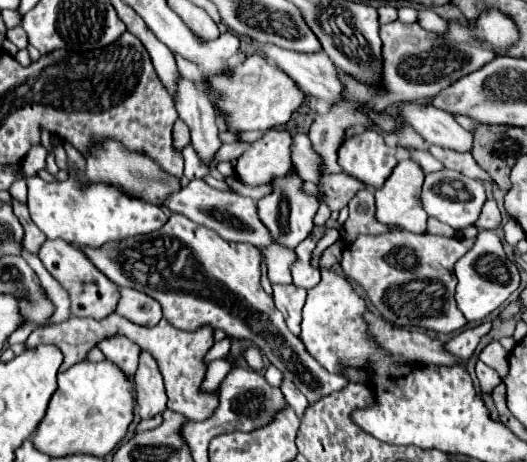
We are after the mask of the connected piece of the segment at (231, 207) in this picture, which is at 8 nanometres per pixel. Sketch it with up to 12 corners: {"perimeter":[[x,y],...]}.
{"perimeter":[[190,181],[164,205],[226,241],[274,245],[254,199]]}

